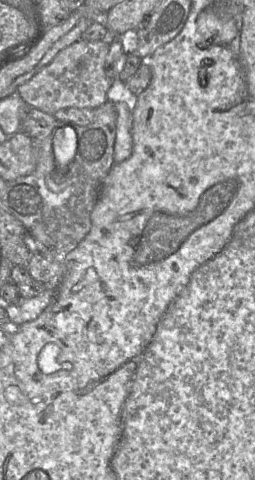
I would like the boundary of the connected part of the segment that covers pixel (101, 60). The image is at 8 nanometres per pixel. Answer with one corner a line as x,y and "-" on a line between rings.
80,39
62,49
54,59
31,79
17,88
24,102
33,108
54,115
63,108
96,109
103,105
112,81
105,72
105,60
109,51
109,39
86,41

